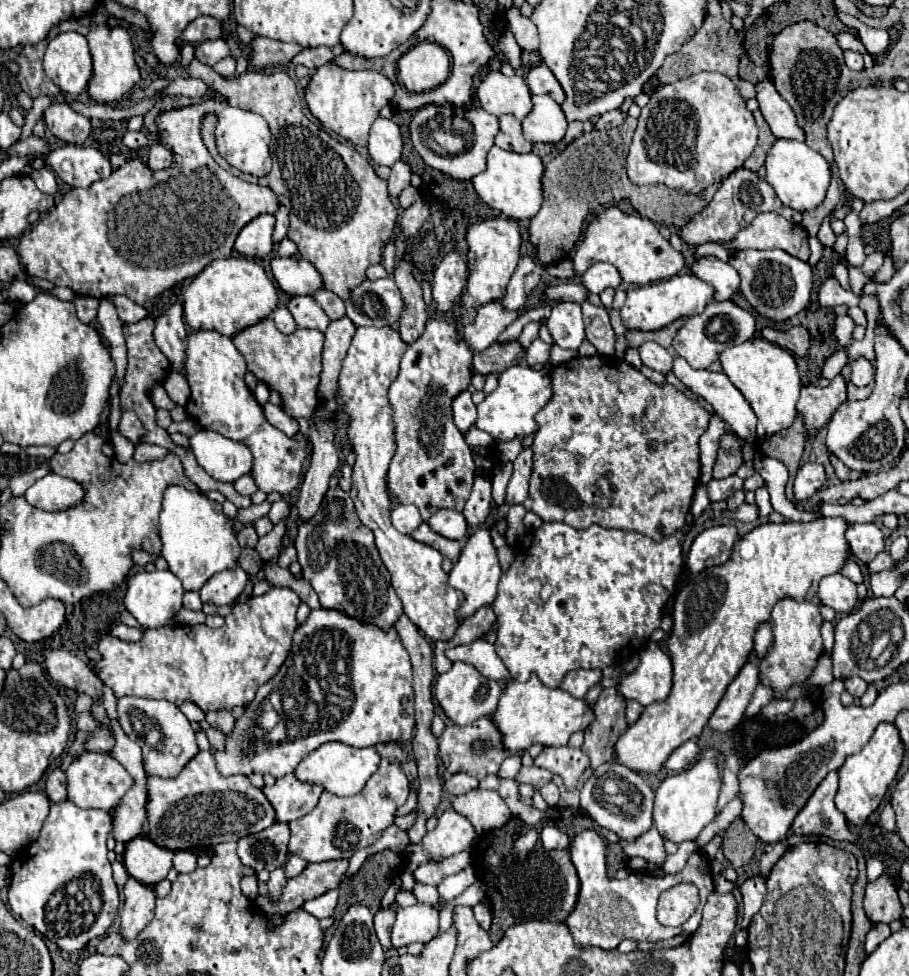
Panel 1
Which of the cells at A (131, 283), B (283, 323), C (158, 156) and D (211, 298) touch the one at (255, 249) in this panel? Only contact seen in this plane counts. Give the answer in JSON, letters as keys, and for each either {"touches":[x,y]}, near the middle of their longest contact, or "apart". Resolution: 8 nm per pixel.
{"A":{"touches":[245,225]},"B":"apart","C":"apart","D":{"touches":[246,256]}}

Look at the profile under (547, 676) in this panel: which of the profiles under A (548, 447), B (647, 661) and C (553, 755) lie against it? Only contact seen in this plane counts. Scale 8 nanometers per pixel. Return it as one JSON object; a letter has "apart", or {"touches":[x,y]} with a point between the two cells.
{"A":{"touches":[613,528]},"B":{"touches":[643,645]},"C":"apart"}

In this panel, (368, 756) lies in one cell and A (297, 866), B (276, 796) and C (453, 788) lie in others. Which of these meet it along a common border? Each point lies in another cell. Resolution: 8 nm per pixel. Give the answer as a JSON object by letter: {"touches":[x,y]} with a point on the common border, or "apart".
{"A":"apart","B":{"touches":[307,783]},"C":"apart"}

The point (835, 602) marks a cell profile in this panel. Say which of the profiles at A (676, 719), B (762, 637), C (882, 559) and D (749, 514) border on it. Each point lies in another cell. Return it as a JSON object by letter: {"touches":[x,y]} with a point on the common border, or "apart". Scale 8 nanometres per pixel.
{"A":{"touches":[821,578]},"B":"apart","C":"apart","D":"apart"}

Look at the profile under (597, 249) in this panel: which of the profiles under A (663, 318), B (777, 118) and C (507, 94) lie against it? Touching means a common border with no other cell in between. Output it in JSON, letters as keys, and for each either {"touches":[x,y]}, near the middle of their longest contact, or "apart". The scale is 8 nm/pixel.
{"A":{"touches":[655,282]},"B":"apart","C":"apart"}

